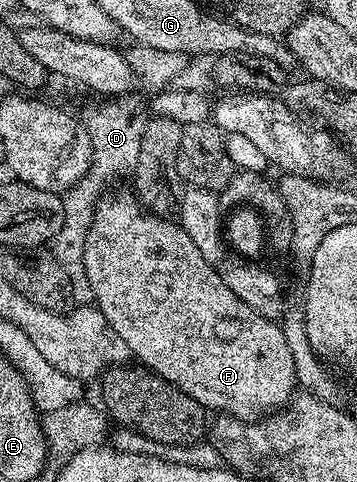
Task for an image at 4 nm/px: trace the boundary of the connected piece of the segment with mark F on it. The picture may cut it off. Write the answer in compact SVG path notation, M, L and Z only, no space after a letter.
M134 197L110 198L100 203L95 219L91 222L83 263L87 282L91 285L94 305L103 313L105 320L109 320L113 332L117 332L117 336L126 344L128 355L132 359L136 358L140 367L150 370L159 378L164 378L169 384L173 384L178 390L197 400L197 404L201 404L208 412L218 412L220 415L236 418L242 422L257 422L284 409L296 397L297 383L293 356L289 352L289 343L285 341L282 325L278 321L253 312L253 308L249 308L245 300L237 300L237 296L229 292L229 288L223 282L222 273L212 263L207 262L205 256L201 256L197 244L193 244L192 231L183 229L178 221L170 217L152 214L150 210L141 208Z

